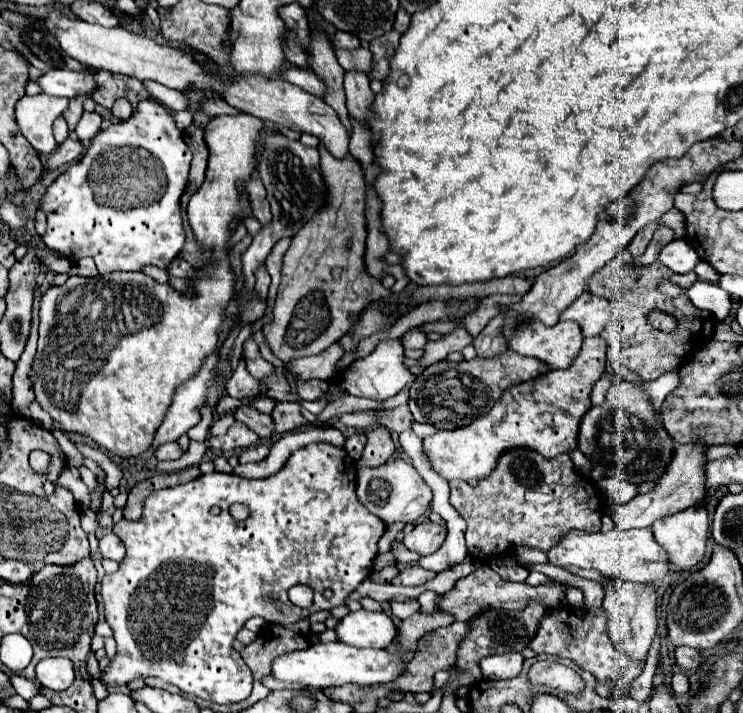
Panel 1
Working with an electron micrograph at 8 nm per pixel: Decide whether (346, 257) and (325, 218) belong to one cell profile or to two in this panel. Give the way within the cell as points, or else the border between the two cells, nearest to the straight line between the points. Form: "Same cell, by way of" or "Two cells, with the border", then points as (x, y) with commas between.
Same cell, by way of (333, 239)

